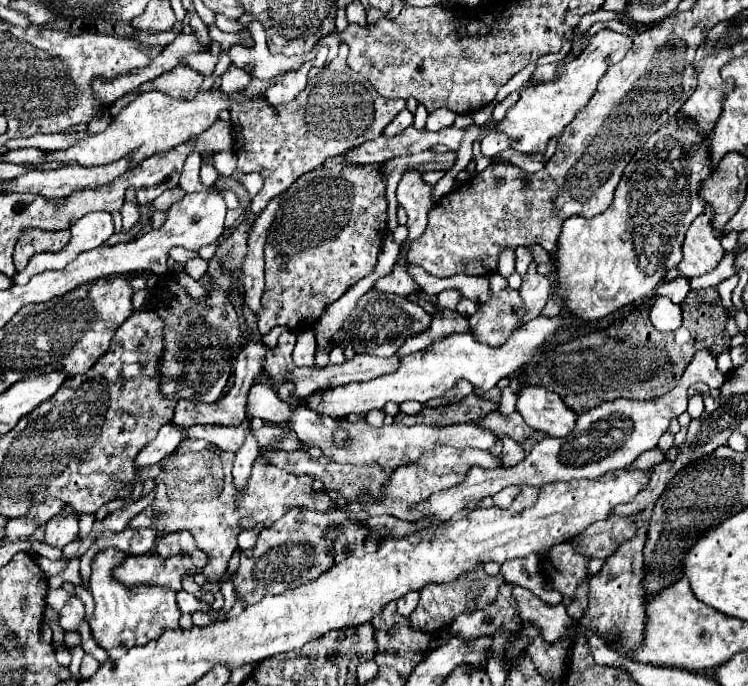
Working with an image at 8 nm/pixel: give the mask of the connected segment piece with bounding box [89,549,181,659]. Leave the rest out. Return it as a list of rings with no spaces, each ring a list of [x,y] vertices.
[[[107,549],[95,555],[93,573],[91,573],[91,593],[95,599],[95,613],[89,623],[95,641],[103,647],[111,659],[119,659],[131,647],[139,643],[153,641],[165,629],[181,629],[179,619],[181,611],[175,601],[175,593],[165,587],[141,587],[141,589],[125,589],[121,583],[113,581],[111,571],[117,567],[127,555],[115,549]]]

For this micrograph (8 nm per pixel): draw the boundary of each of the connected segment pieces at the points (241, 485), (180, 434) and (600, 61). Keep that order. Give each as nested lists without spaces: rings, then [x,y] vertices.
[[[247,433],[245,443],[237,451],[235,463],[233,463],[233,483],[235,483],[237,491],[243,491],[247,487],[247,479],[251,475],[251,467],[257,457],[259,457],[259,445],[257,445],[255,437],[251,433]]]
[[[169,423],[159,429],[159,435],[137,455],[137,467],[149,467],[159,463],[163,457],[177,451],[181,441],[187,439],[187,433],[181,425]]]
[[[603,29],[595,37],[591,37],[589,47],[577,59],[561,67],[561,75],[557,81],[539,87],[525,87],[521,91],[519,101],[507,111],[507,117],[497,123],[499,129],[505,131],[513,141],[511,147],[521,153],[545,151],[549,139],[559,137],[563,129],[577,117],[577,113],[591,101],[595,87],[609,69],[609,65],[621,61],[629,49],[631,49],[631,37],[615,33],[611,29]]]

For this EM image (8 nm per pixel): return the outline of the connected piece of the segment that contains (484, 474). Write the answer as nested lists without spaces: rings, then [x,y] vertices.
[[[703,349],[699,351],[693,361],[689,363],[689,367],[685,369],[683,377],[679,379],[679,383],[663,397],[659,399],[653,399],[653,401],[629,401],[629,399],[615,399],[615,401],[609,401],[609,403],[601,403],[599,407],[579,415],[577,419],[577,425],[575,429],[565,435],[565,437],[545,437],[541,443],[537,443],[521,463],[517,463],[515,467],[507,469],[507,467],[501,467],[501,469],[477,469],[473,467],[469,471],[469,477],[461,483],[461,485],[455,485],[453,489],[445,489],[441,493],[435,493],[433,497],[429,497],[429,515],[427,519],[431,519],[431,523],[441,523],[449,517],[453,517],[457,511],[461,511],[463,507],[473,507],[477,505],[483,497],[489,497],[497,491],[501,491],[503,487],[507,485],[545,485],[545,483],[555,483],[555,481],[573,481],[573,479],[593,479],[593,477],[601,477],[613,469],[625,469],[629,467],[643,451],[649,451],[657,445],[659,437],[669,429],[669,423],[673,417],[679,417],[685,409],[687,409],[687,389],[699,381],[707,383],[711,389],[719,389],[727,379],[727,373],[721,373],[719,367],[717,367],[717,357],[709,351],[709,349]]]

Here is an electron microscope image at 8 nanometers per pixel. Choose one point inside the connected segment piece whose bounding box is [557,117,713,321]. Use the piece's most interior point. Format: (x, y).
(618, 257)

